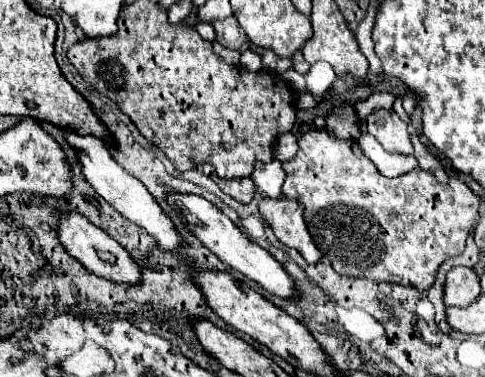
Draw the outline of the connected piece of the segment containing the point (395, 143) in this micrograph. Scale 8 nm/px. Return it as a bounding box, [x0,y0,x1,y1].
[368,110,414,154]

